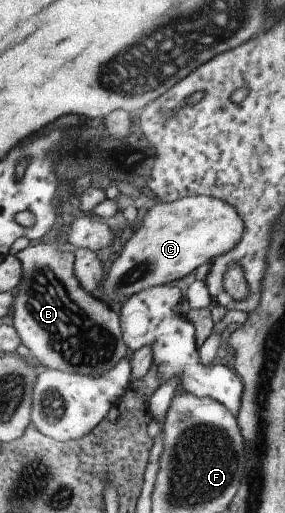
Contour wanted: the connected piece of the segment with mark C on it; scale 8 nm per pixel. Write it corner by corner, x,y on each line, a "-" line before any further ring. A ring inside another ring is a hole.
209,196
186,197
174,202
160,202
150,208
131,236
126,240
124,248
112,264
111,270
101,284
101,300
110,306
120,307
135,294
143,290
167,285
169,282
181,280
183,276
189,276
199,266
216,261
221,254
234,249
244,235
244,222
237,215
235,208
228,203
221,202
217,198

